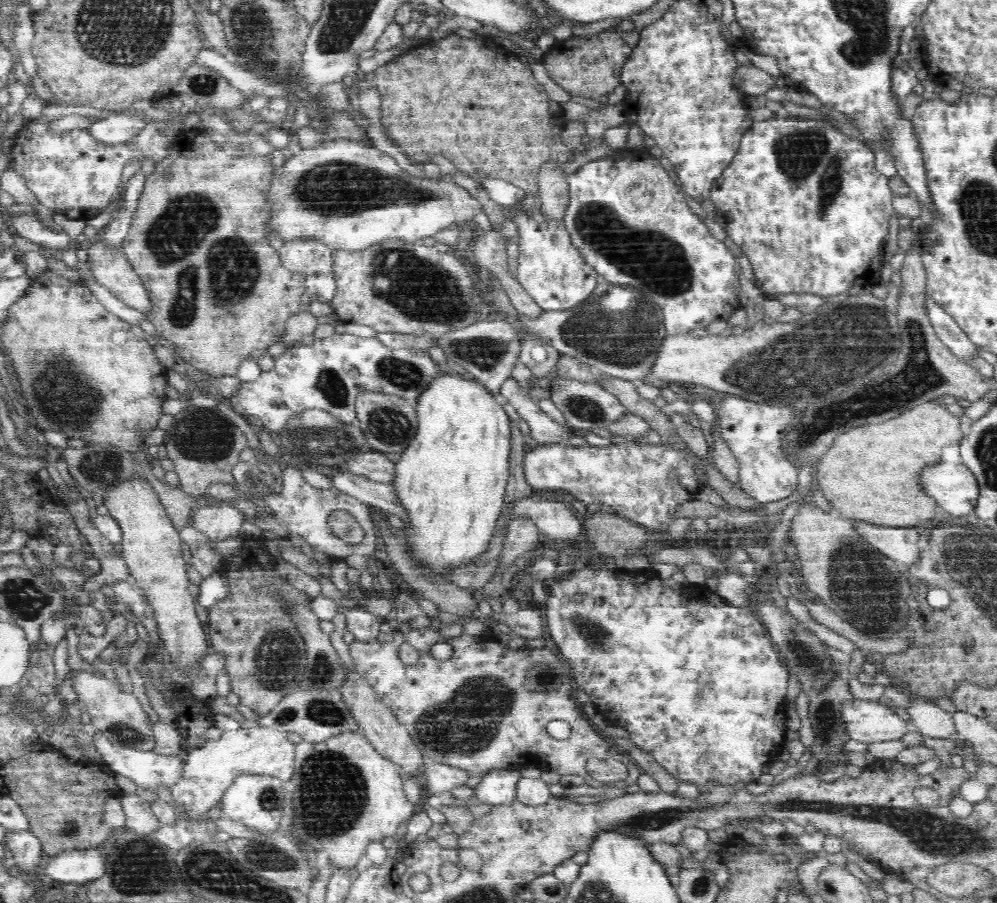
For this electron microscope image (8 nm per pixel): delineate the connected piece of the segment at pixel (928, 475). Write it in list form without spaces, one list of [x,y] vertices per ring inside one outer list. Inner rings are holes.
[[[935,462],[931,469],[924,470],[924,490],[936,498],[938,506],[952,516],[966,516],[975,509],[979,497],[979,482],[962,463],[954,465]]]

